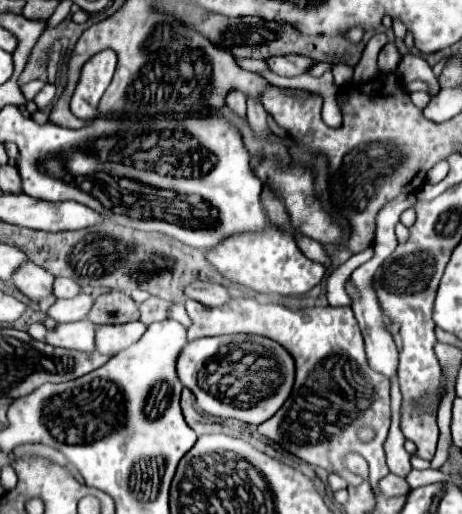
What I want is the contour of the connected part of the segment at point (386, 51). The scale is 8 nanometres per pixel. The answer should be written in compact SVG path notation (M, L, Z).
M393 42L385 44L379 52L379 70L381 72L395 72L401 62L401 54Z

